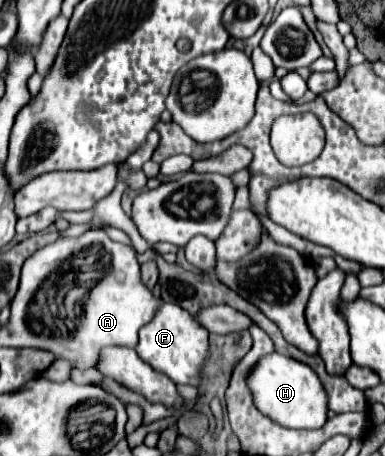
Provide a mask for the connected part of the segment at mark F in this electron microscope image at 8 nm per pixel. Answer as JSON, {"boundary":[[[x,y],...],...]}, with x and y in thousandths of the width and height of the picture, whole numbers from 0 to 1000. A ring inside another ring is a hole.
{"boundary":[[[418,667],[408,693],[366,719],[351,768],[397,811],[423,816],[455,842],[491,842],[512,851],[527,838],[527,807],[543,789],[543,728],[512,711],[491,684],[460,675],[460,667]]]}

